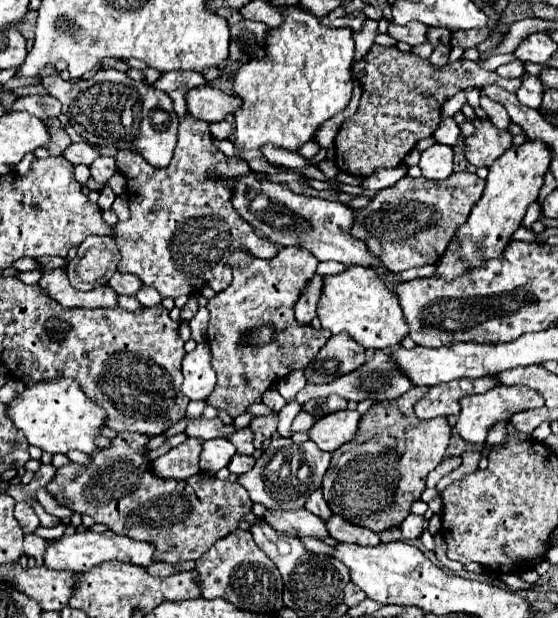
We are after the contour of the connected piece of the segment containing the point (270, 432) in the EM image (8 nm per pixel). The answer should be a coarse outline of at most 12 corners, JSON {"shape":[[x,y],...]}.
{"shape":[[260,416],[250,422],[254,444],[276,434],[276,416]]}

